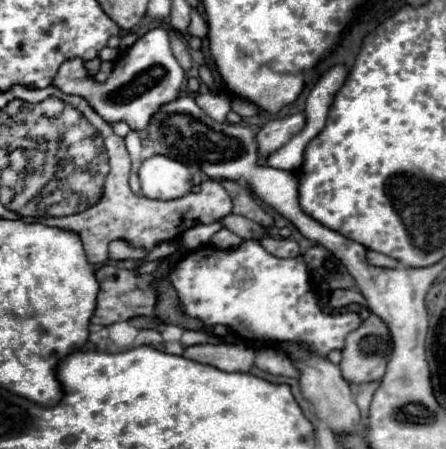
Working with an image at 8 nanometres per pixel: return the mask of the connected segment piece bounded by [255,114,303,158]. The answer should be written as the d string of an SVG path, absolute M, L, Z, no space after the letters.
M291 114L285 118L275 118L265 122L255 136L259 154L267 158L283 144L287 144L287 140L291 140L291 136L299 132L299 128L303 128L303 114Z

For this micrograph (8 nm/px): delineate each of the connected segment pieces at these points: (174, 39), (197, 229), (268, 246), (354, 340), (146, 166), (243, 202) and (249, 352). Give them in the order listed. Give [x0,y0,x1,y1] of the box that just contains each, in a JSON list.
[[169,26,191,72],[179,224,219,250],[259,236,299,258],[339,312,393,384],[139,156,193,200],[223,180,273,228],[183,344,255,372]]

